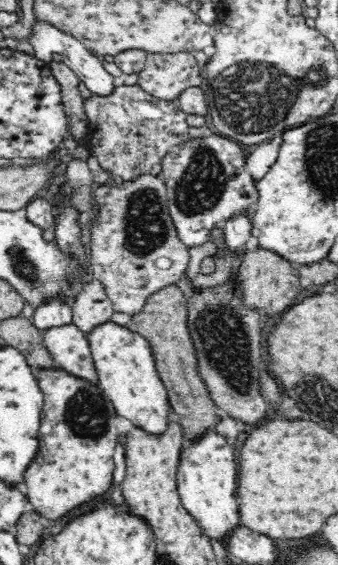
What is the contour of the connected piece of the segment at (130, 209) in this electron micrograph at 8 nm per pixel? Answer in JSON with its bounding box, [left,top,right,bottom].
[85,174,189,316]

